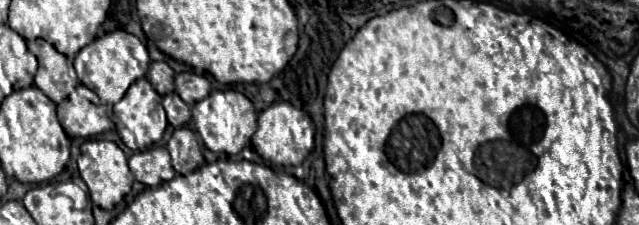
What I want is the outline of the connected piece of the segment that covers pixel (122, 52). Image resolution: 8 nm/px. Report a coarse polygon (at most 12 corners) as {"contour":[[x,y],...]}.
{"contour":[[114,30],[84,46],[78,80],[102,104],[122,100],[146,76],[150,56]]}

